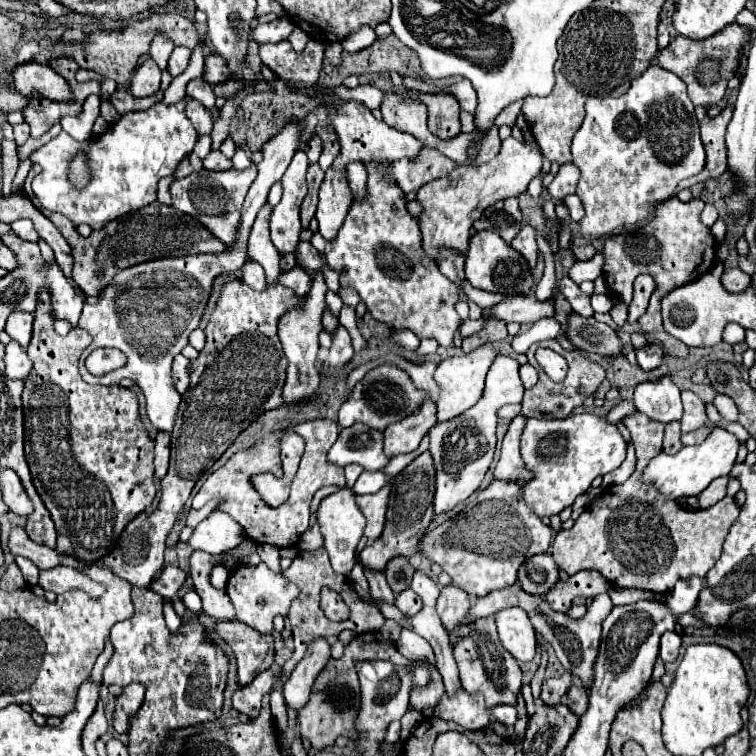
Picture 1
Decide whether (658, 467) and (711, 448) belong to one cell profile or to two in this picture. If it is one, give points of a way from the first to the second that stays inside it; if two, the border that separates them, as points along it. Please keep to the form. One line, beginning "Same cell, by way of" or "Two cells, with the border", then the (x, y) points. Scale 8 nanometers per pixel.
Same cell, by way of (698, 460)

